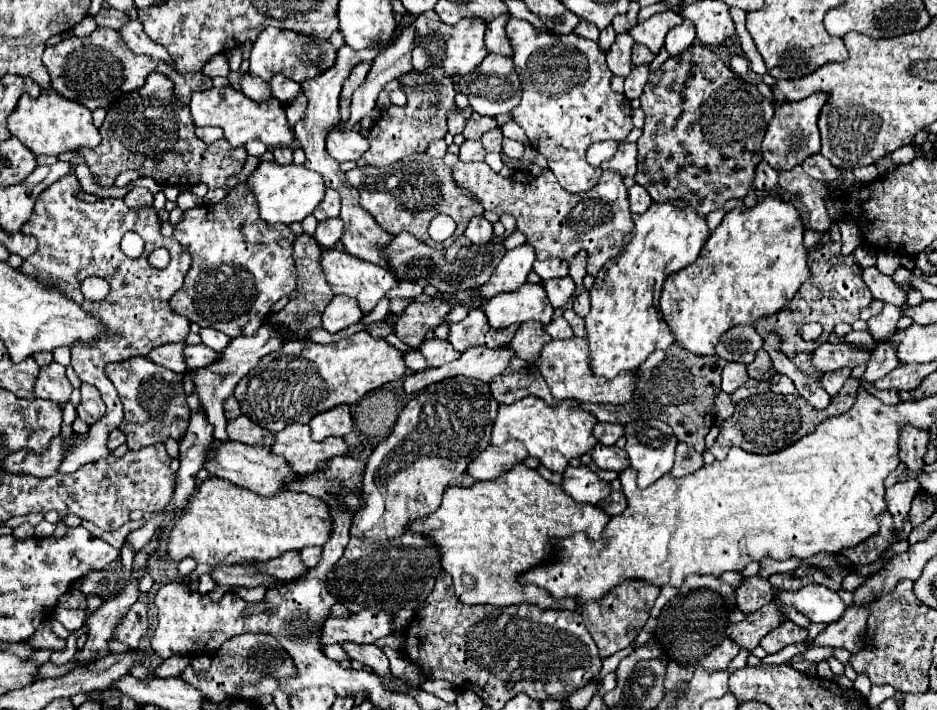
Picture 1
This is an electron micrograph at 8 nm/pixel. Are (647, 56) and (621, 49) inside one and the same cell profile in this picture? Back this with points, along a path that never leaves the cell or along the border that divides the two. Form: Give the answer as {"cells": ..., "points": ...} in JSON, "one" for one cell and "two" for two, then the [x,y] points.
{"cells":"two","points":[[634,66],[631,61],[631,49],[635,44]]}

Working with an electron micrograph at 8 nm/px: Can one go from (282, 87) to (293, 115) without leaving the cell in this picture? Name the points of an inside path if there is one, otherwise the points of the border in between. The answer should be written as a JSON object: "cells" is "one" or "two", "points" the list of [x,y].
{"cells":"two","points":[[284,104],[290,103],[291,101],[293,101],[293,99],[295,99],[295,97],[297,97],[297,95],[299,95],[299,93],[302,92]]}

